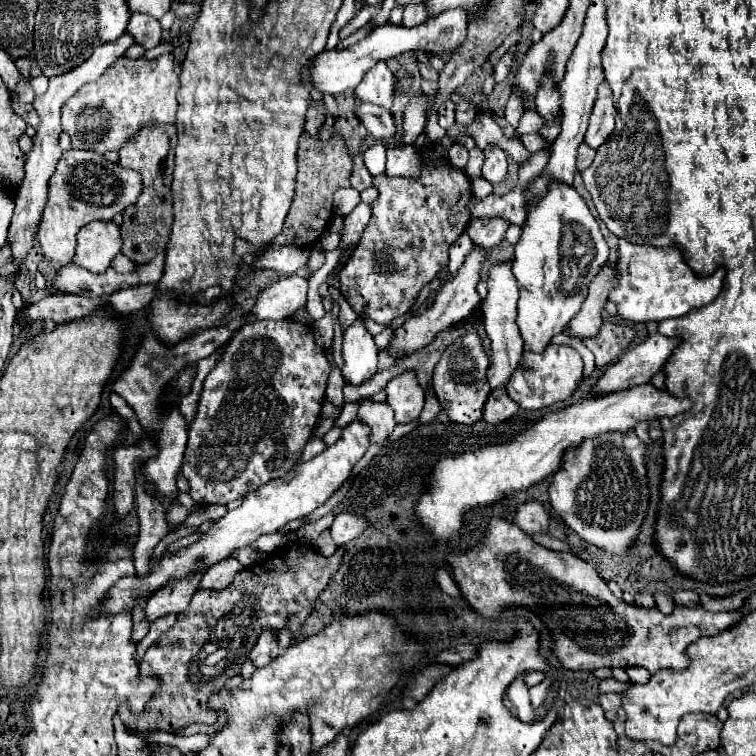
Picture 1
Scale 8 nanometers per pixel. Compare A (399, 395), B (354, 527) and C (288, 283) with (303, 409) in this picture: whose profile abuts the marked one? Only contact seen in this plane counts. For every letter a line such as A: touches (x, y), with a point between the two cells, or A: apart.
A: apart
B: apart
C: touches (269, 319)

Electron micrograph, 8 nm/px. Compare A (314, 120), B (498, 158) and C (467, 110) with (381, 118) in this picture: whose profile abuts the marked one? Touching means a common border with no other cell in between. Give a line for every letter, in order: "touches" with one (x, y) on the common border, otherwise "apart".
A: apart
B: apart
C: apart

